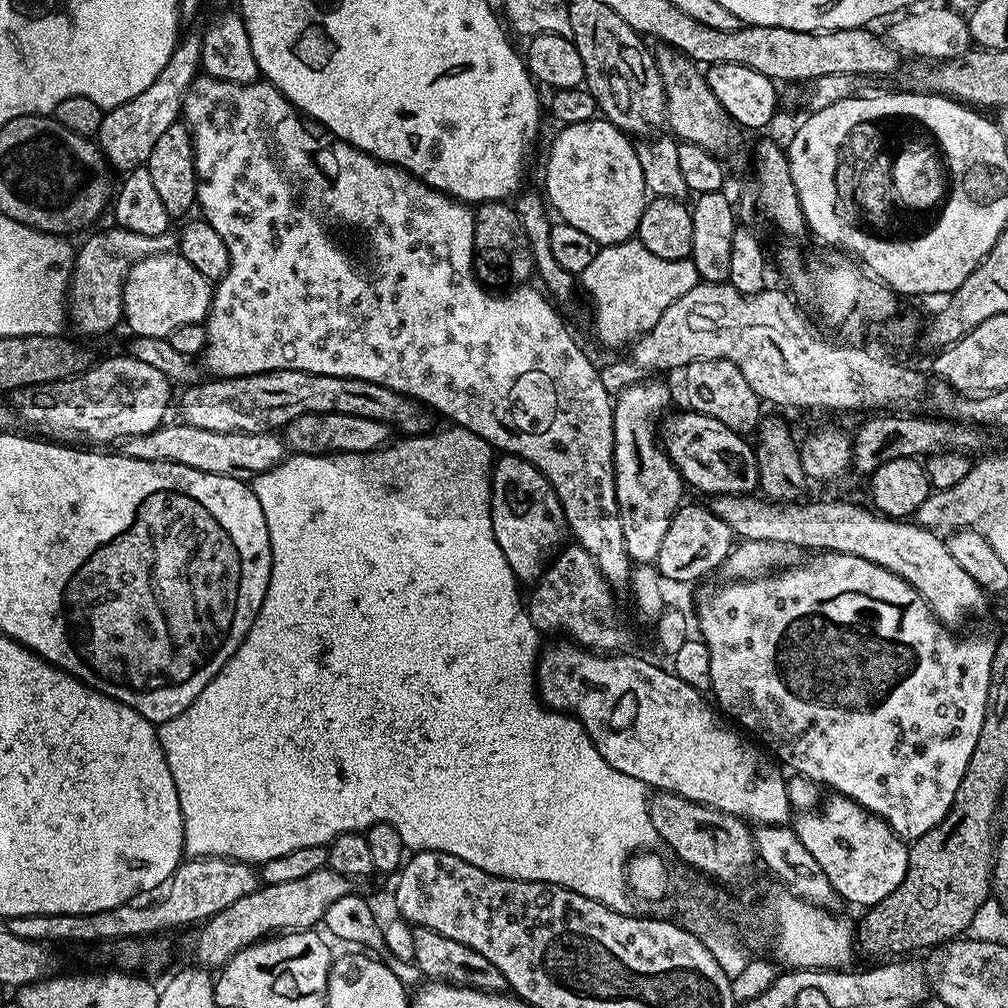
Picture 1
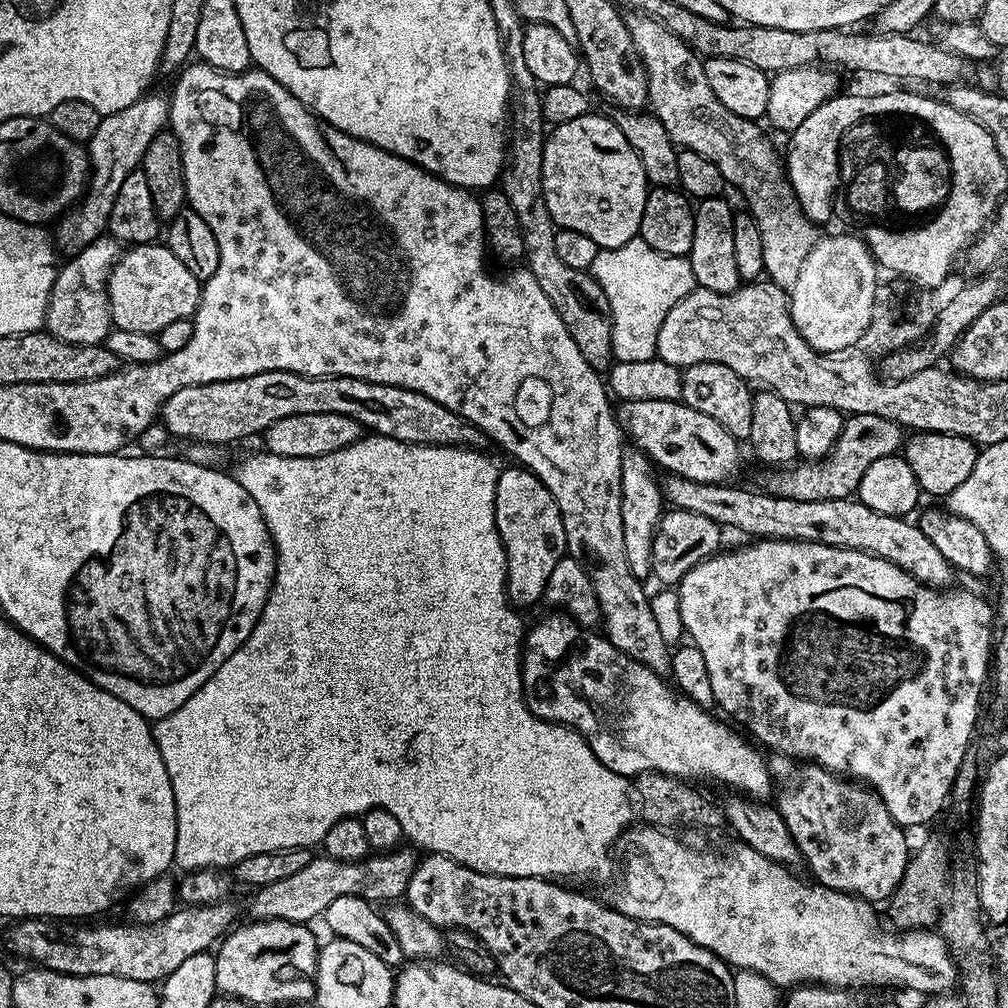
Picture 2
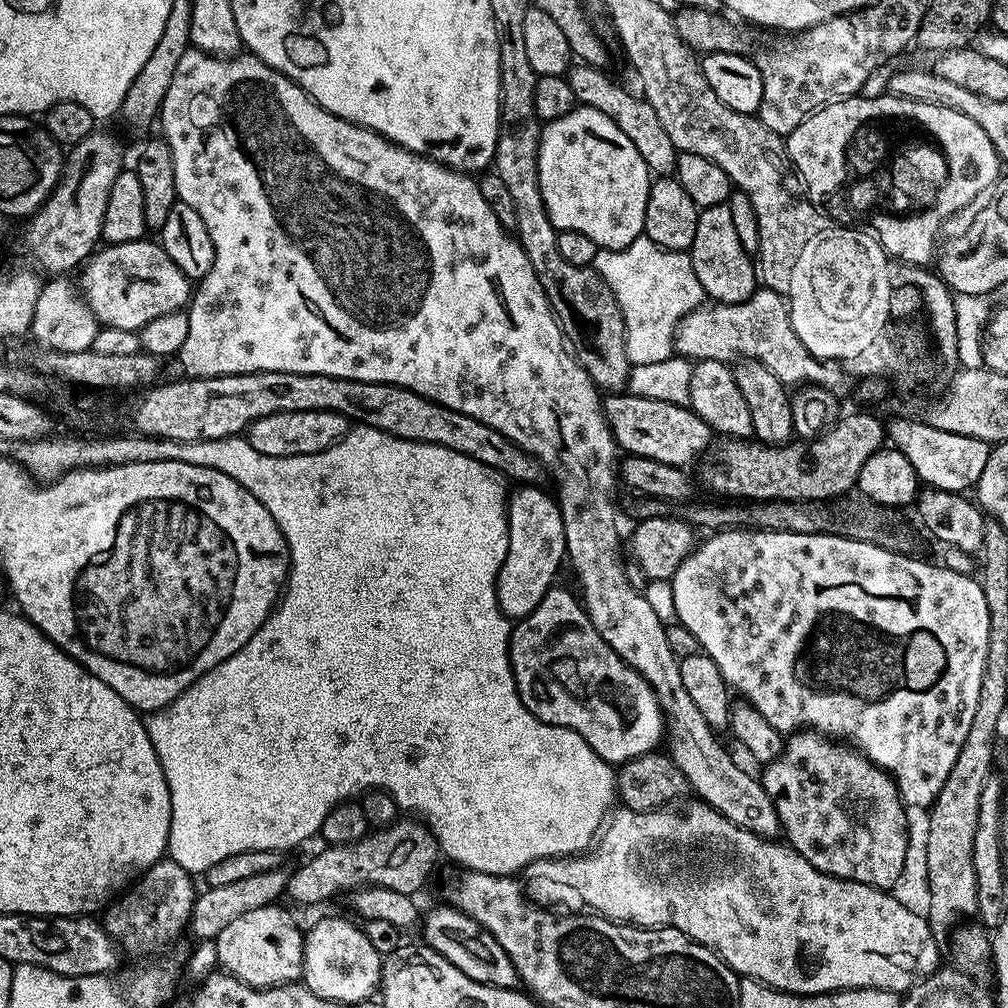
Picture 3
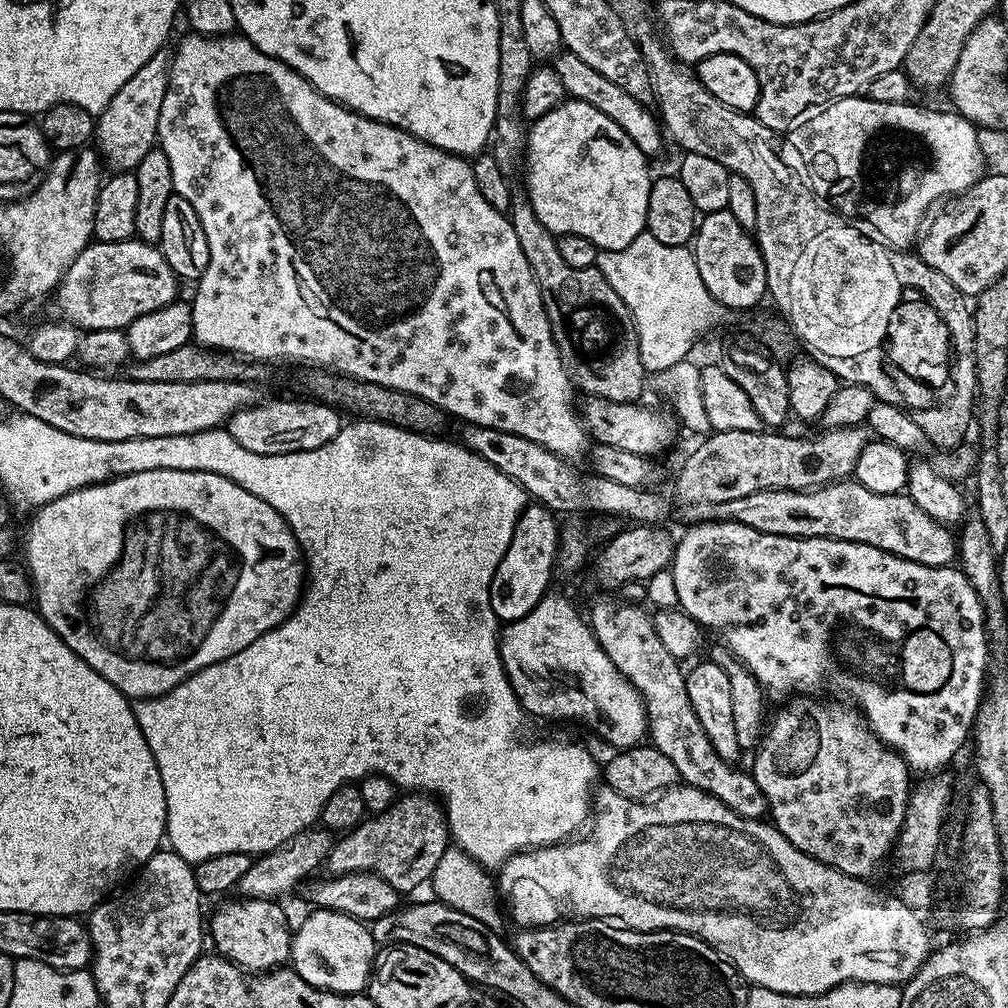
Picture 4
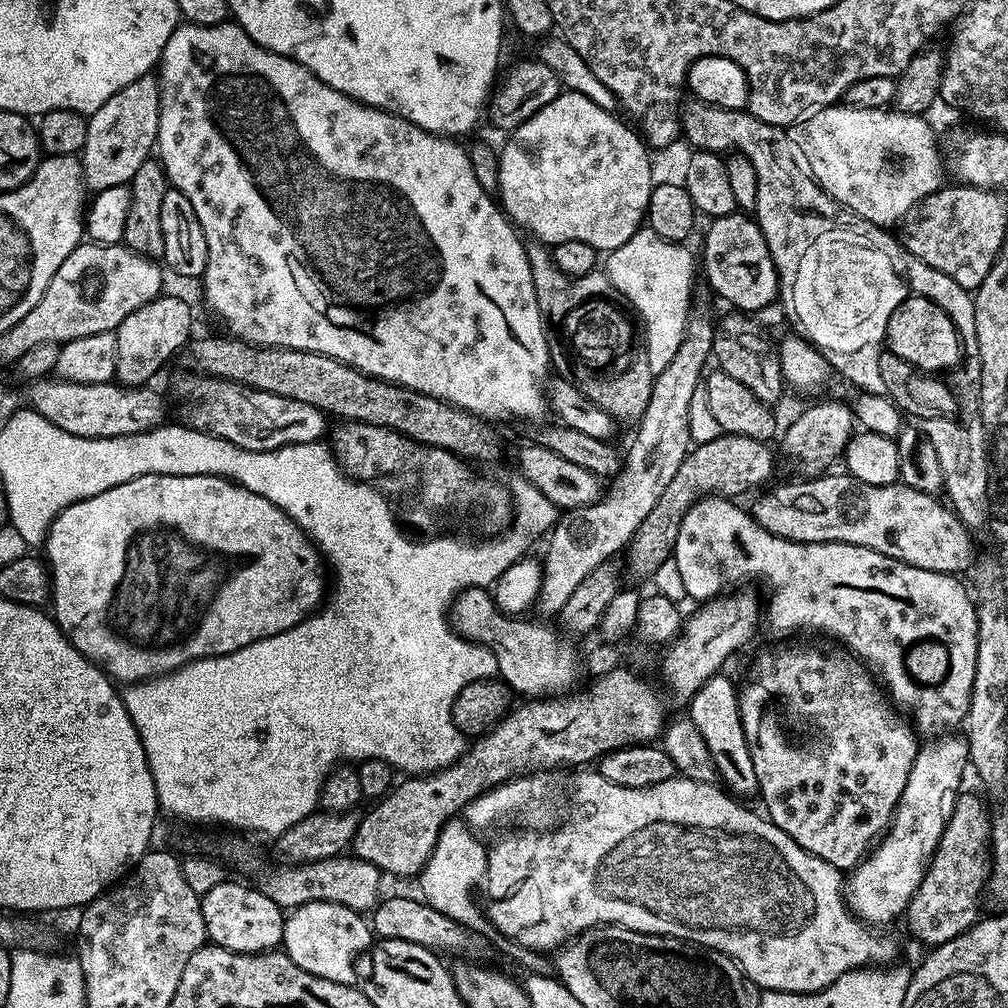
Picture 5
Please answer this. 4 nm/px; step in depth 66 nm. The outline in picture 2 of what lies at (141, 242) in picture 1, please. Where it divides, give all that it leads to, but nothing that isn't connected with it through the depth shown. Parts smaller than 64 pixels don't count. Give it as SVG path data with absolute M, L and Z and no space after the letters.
M105 234L90 242L81 252L71 257L69 264L61 263L56 281L48 299L46 331L62 342L75 344L103 344L107 341L112 323L112 311L108 305L108 273L120 259L122 245L119 240Z

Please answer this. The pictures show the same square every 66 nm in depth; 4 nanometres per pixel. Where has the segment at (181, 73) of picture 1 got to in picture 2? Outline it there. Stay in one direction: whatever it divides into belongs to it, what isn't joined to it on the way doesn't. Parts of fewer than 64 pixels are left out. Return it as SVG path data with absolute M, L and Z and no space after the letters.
M152 90L139 96L133 104L126 106L126 110L100 117L98 130L94 130L94 138L86 142L90 165L86 191L75 207L59 217L55 225L54 244L61 253L81 252L90 242L105 235L110 210L114 207L114 198L118 198L122 181L143 165L146 146L150 146L150 142L154 142L156 135L168 124L168 102L167 95L159 96Z

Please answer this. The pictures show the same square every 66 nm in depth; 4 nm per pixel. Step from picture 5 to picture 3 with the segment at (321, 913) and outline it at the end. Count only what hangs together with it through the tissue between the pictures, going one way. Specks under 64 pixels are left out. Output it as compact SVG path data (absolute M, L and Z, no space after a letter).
M328 916L304 937L304 974L302 983L318 998L354 1006L363 1000L372 1000L380 986L382 953L370 946L363 927L351 924L340 916Z

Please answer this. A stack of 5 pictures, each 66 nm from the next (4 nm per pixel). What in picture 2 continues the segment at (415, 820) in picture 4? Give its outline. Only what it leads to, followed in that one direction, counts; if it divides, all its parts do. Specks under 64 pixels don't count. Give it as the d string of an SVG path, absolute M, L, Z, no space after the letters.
M404 846L399 850L389 851L387 854L372 854L367 860L359 860L358 862L342 862L335 860L323 854L313 855L312 861L303 868L293 874L291 878L282 878L282 882L274 882L270 886L259 889L255 893L256 896L252 900L252 920L285 920L286 922L294 922L295 924L308 924L312 919L323 917L326 906L330 906L330 902L334 902L334 898L342 898L343 896L357 896L363 900L373 902L396 902L401 899L408 891L408 883L414 874L418 863L418 856L411 847Z

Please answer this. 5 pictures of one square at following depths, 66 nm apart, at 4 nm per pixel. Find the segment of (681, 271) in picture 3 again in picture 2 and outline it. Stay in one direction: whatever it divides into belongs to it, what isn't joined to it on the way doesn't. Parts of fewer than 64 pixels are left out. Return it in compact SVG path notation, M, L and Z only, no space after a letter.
M635 239L617 248L601 248L590 269L602 286L612 315L612 354L617 361L646 362L656 356L658 330L666 314L698 285L688 256L658 254L645 240Z

